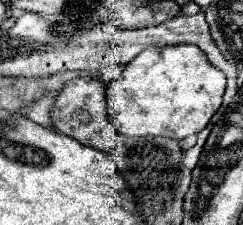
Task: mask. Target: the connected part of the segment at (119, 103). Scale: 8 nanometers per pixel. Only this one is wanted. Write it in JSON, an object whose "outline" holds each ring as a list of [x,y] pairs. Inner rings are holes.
{"outline":[[[195,44],[149,46],[133,58],[105,91],[109,121],[123,136],[167,136],[183,140],[201,132],[221,108],[225,74],[213,68]]]}

